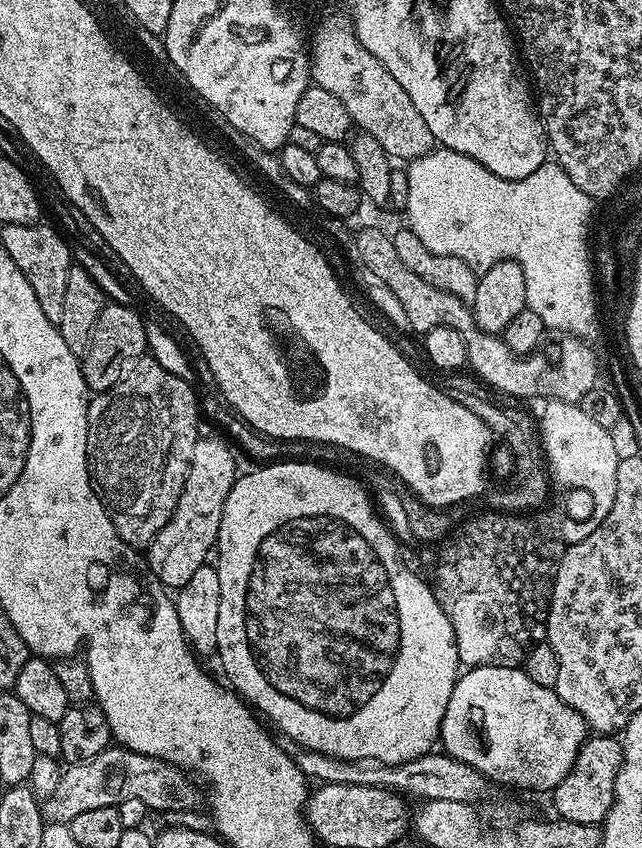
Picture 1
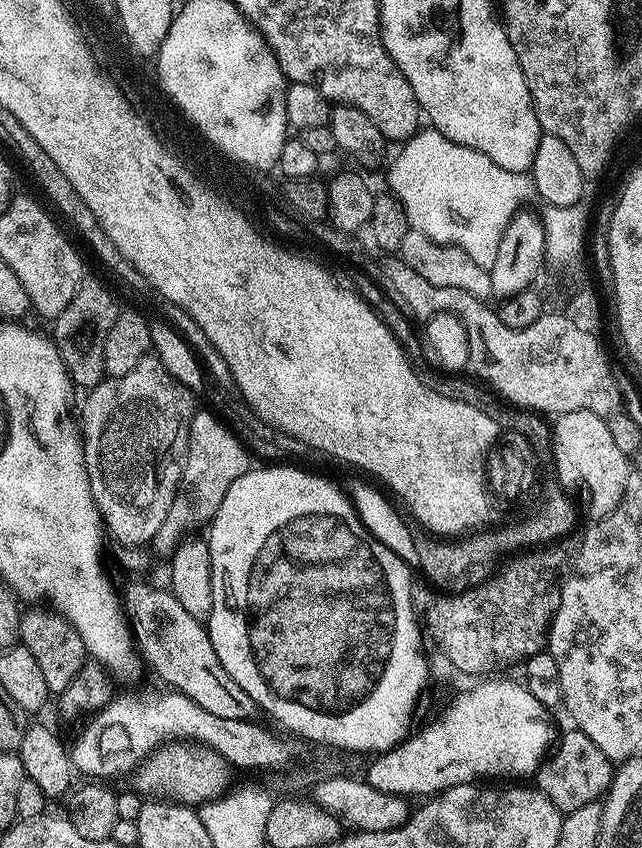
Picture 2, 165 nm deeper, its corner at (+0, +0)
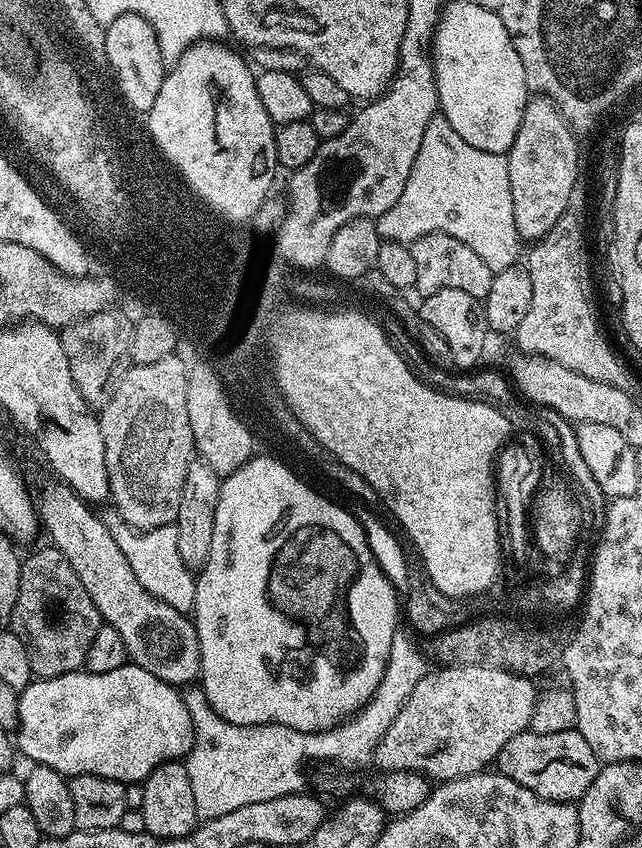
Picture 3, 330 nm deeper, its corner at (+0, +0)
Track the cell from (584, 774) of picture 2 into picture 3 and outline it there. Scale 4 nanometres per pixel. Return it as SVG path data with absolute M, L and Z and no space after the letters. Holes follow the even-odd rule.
M573 729L561 733L540 734L534 731L519 732L502 746L498 757L498 771L514 782L526 786L534 794L547 800L579 802L590 790L590 782L598 778L602 762L590 750L590 742Z

